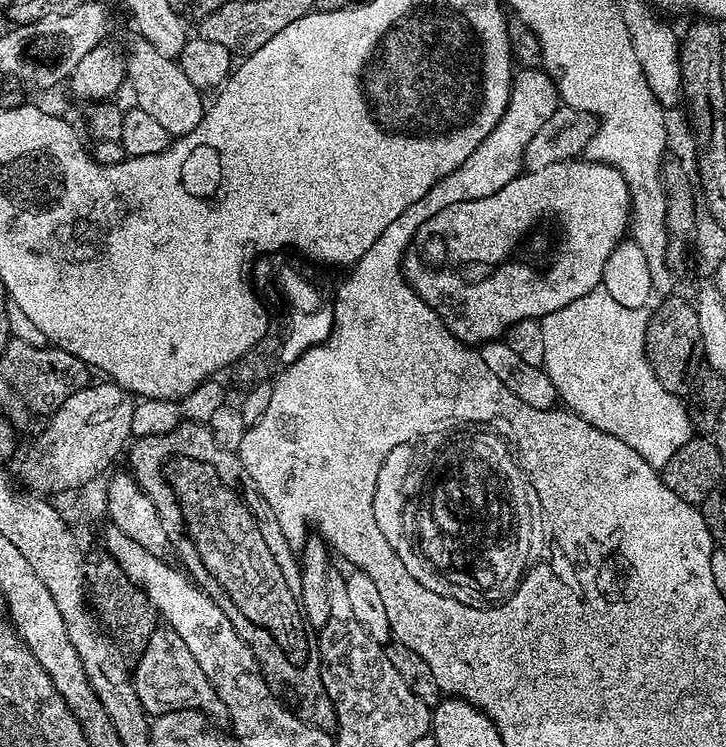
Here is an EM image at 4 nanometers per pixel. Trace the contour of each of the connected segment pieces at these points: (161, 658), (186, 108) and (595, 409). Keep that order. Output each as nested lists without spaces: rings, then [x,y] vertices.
[[[158,626],[146,642],[144,651],[139,653],[136,672],[131,673],[130,679],[136,685],[138,702],[142,702],[145,712],[153,717],[161,716],[174,710],[193,708],[202,712],[213,721],[221,722],[229,719],[228,708],[218,698],[210,678],[202,674],[202,666],[198,666],[194,654],[186,647],[186,642],[178,638],[178,634],[167,626]]]
[[[136,38],[129,48],[126,48],[126,80],[132,84],[132,92],[136,95],[135,107],[141,108],[150,118],[155,118],[166,130],[169,137],[185,136],[202,122],[206,111],[206,100],[203,100],[201,89],[186,78],[186,74],[180,68],[175,59],[158,54],[150,42],[143,38]]]
[[[603,290],[582,294],[582,298],[562,306],[562,310],[554,310],[550,314],[546,314],[540,320],[542,338],[546,345],[546,358],[544,359],[543,369],[548,373],[550,382],[557,388],[559,399],[562,404],[564,402],[563,407],[567,411],[573,412],[575,416],[581,416],[590,426],[598,426],[598,430],[602,430],[606,434],[614,434],[614,438],[622,438],[622,442],[626,442],[626,446],[630,446],[630,450],[638,450],[638,454],[642,454],[644,461],[653,470],[662,470],[666,466],[666,462],[670,462],[670,458],[674,458],[674,454],[678,454],[678,450],[682,450],[682,446],[686,446],[686,442],[693,439],[694,429],[688,417],[685,401],[670,390],[666,390],[662,386],[662,382],[658,382],[658,378],[644,353],[644,339],[646,338],[649,315],[650,312],[647,307],[631,308],[630,306],[621,306],[620,303],[614,302],[614,298],[610,298],[610,294],[606,294]]]

